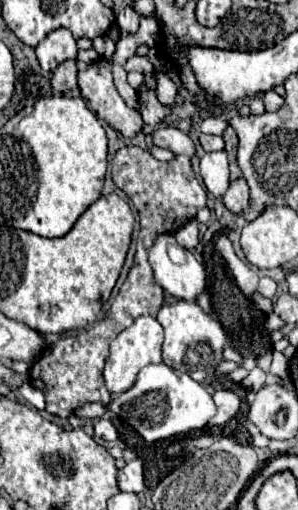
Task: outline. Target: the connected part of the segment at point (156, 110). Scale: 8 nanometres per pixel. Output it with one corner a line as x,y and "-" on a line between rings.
145,74
145,78
147,78
147,88
139,90
141,116
143,116
145,124
157,126
159,122
163,122
171,114
171,106
165,106
157,100
157,96
155,96
155,76

